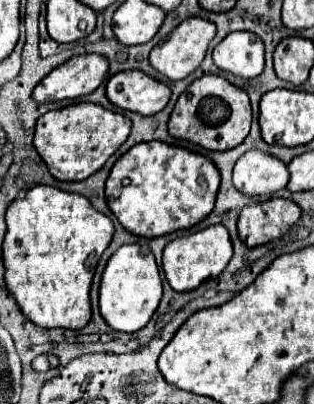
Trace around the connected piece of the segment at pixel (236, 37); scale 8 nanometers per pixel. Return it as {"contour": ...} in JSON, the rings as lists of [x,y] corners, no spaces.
{"contour":[[[231,32],[215,46],[213,62],[219,70],[239,78],[257,78],[265,68],[263,42],[251,32]]]}

